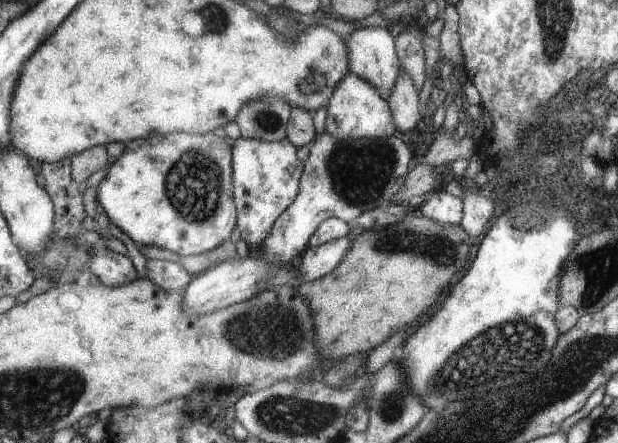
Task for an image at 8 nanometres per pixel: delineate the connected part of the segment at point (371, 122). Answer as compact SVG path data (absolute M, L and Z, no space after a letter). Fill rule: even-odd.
M350 70L339 82L327 104L325 130L336 139L387 138L397 133L396 123L387 99L367 80Z

